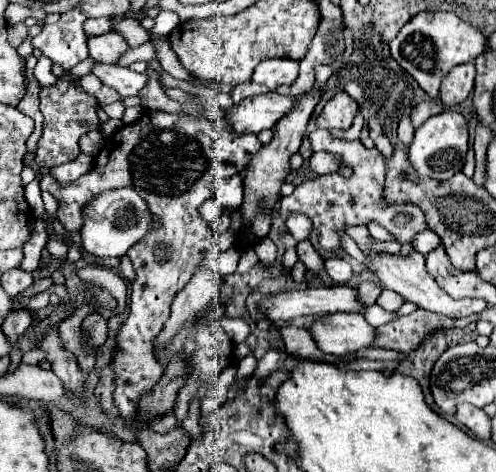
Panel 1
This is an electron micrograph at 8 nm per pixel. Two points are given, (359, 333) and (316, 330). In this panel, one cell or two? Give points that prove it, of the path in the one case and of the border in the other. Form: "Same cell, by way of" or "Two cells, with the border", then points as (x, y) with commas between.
Same cell, by way of (338, 332)

